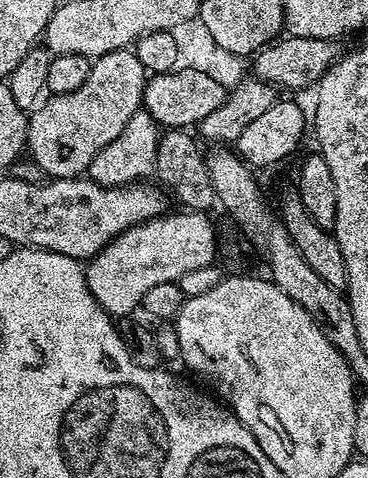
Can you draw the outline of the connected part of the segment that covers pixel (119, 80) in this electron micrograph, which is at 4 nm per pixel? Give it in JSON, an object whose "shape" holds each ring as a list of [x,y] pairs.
{"shape":[[[131,48],[115,49],[106,55],[95,58],[90,67],[90,75],[86,75],[86,83],[78,87],[78,91],[58,93],[49,96],[43,107],[31,110],[28,118],[28,144],[27,156],[36,160],[38,168],[49,178],[78,177],[87,174],[90,163],[106,143],[118,139],[122,127],[130,120],[144,103],[144,82],[146,70],[138,55]]]}

